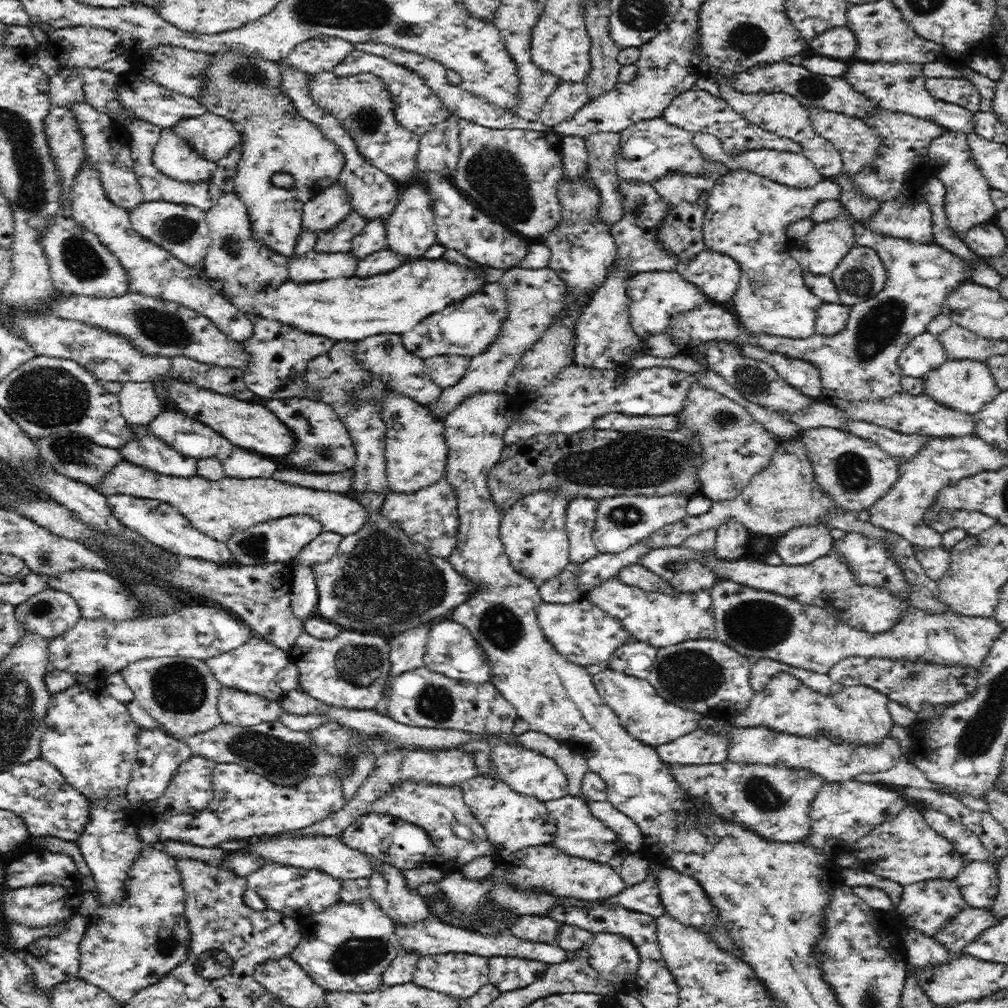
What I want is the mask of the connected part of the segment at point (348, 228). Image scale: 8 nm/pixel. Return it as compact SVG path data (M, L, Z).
M353 209L344 222L319 234L314 250L325 253L348 253L352 239L362 234L368 223L364 216Z

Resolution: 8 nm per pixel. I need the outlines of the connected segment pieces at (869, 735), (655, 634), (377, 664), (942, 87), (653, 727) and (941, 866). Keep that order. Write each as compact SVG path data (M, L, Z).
M778 671L766 684L762 692L755 693L754 698L744 714L731 717L728 724L736 728L748 728L766 725L768 728L778 729L791 733L832 733L832 735L850 739L850 741L875 741L886 736L892 730L893 722L889 717L886 693L879 692L876 688L868 686L844 687L836 696L823 695L810 690L801 680L792 674Z
M618 575L602 581L593 586L588 593L588 600L600 607L602 612L614 617L622 625L622 628L634 640L651 644L655 649L661 649L673 644L686 642L687 640L711 640L717 639L715 618L711 613L711 598L707 591L699 593L687 593L678 598L672 598L659 592L646 592L637 586L626 584Z
M342 630L336 639L318 639L302 632L286 651L289 662L297 670L300 690L307 695L331 705L374 709L390 679L390 650L384 637Z
M963 77L928 78L926 86L933 97L955 104L971 113L980 111L980 93L968 79Z
M610 668L593 676L594 684L602 698L620 717L622 726L634 738L644 744L657 747L670 743L700 727L706 715L694 709L682 708L660 693L650 684L647 678L627 675L625 672L614 672Z
M908 806L874 825L852 846L852 856L861 863L861 869L896 881L903 887L930 879L952 881L966 866L954 846L934 832L920 811Z

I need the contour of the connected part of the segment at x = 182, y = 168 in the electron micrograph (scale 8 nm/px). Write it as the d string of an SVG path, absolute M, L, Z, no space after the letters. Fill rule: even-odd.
M172 127L161 128L153 148L153 162L158 169L183 181L210 179L218 168L217 162L209 160Z

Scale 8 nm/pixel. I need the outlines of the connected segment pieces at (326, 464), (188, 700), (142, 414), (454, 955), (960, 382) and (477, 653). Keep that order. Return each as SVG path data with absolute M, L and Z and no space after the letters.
M294 396L267 400L265 407L274 412L298 437L298 454L289 457L298 466L298 470L336 474L354 468L357 459L354 443L342 422L326 404L311 398Z
M184 657L144 658L126 665L119 673L133 690L134 702L138 703L151 717L162 723L164 728L172 733L182 736L194 735L223 722L217 709L222 684L214 676L206 661Z
M154 382L122 383L119 412L132 428L146 427L161 413L161 389Z
M447 952L435 955L419 955L413 982L422 988L441 992L450 998L462 1000L476 994L489 982L488 959L465 952Z
M947 359L938 368L930 370L926 376L920 378L920 385L922 385L922 393L932 401L954 413L961 413L968 417L980 413L984 405L1001 392L985 362L969 359Z
M441 619L433 626L433 632L428 642L423 664L432 672L449 676L462 681L490 681L491 666L488 655L477 638L466 625L460 624L452 619Z

